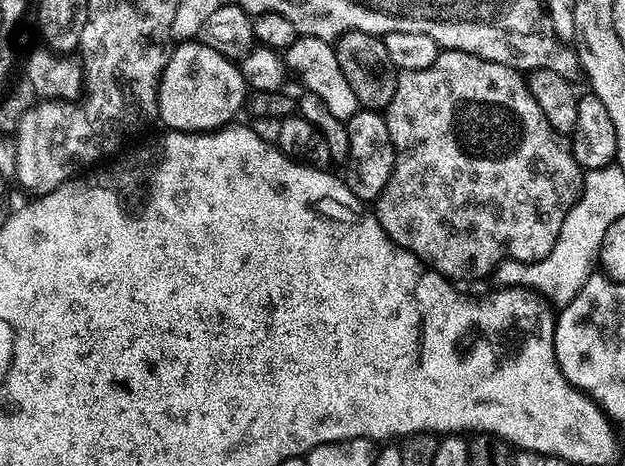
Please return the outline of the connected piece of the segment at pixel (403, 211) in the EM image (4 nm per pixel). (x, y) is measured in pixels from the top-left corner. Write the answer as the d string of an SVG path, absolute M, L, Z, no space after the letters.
M444 50L430 64L430 68L402 70L396 75L394 96L386 107L388 115L382 118L383 125L390 132L390 140L394 144L396 159L390 180L379 198L375 199L374 217L385 235L399 249L407 250L411 257L432 267L435 273L445 279L457 278L460 282L472 282L475 278L484 278L493 273L503 262L537 262L546 257L550 248L558 240L558 232L562 232L562 220L566 220L566 212L580 199L580 191L584 189L585 171L581 170L574 156L569 139L560 134L546 120L542 108L538 108L538 100L528 87L527 77L512 66L498 64L494 60L482 60L470 52L461 50Z

